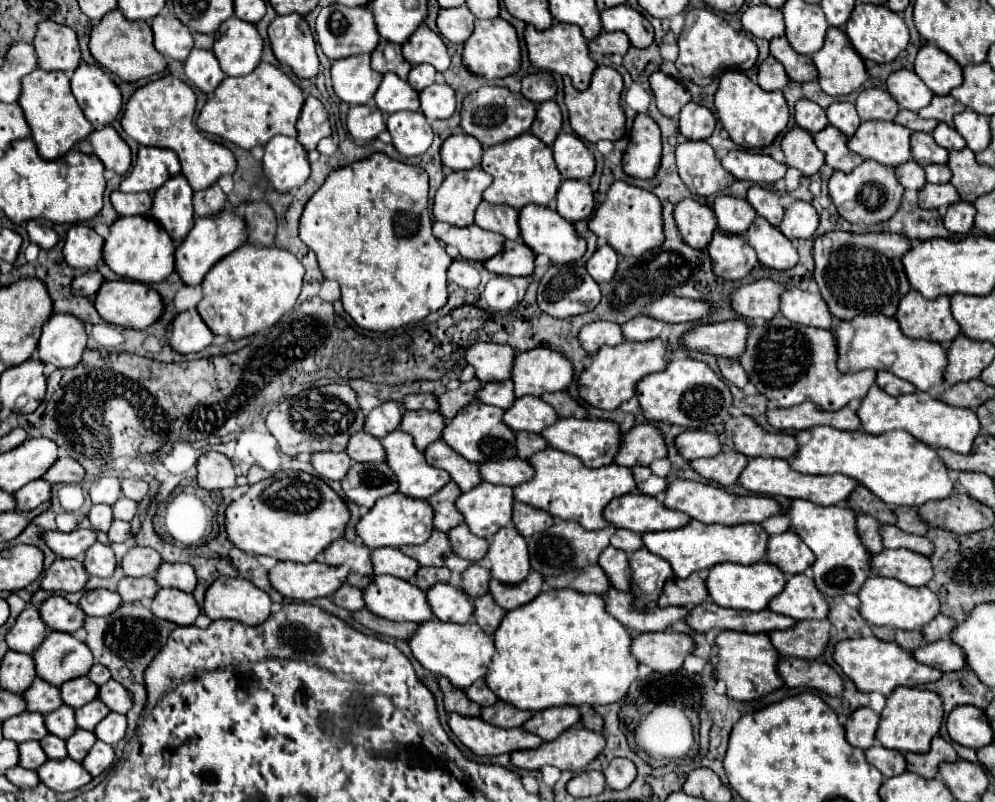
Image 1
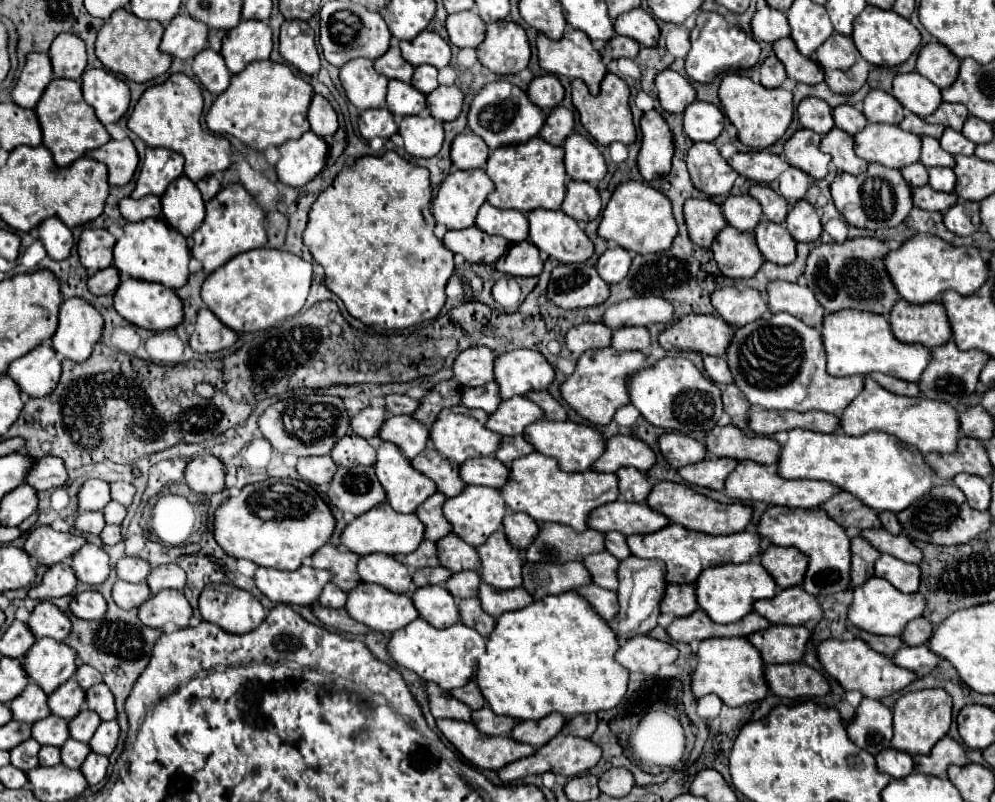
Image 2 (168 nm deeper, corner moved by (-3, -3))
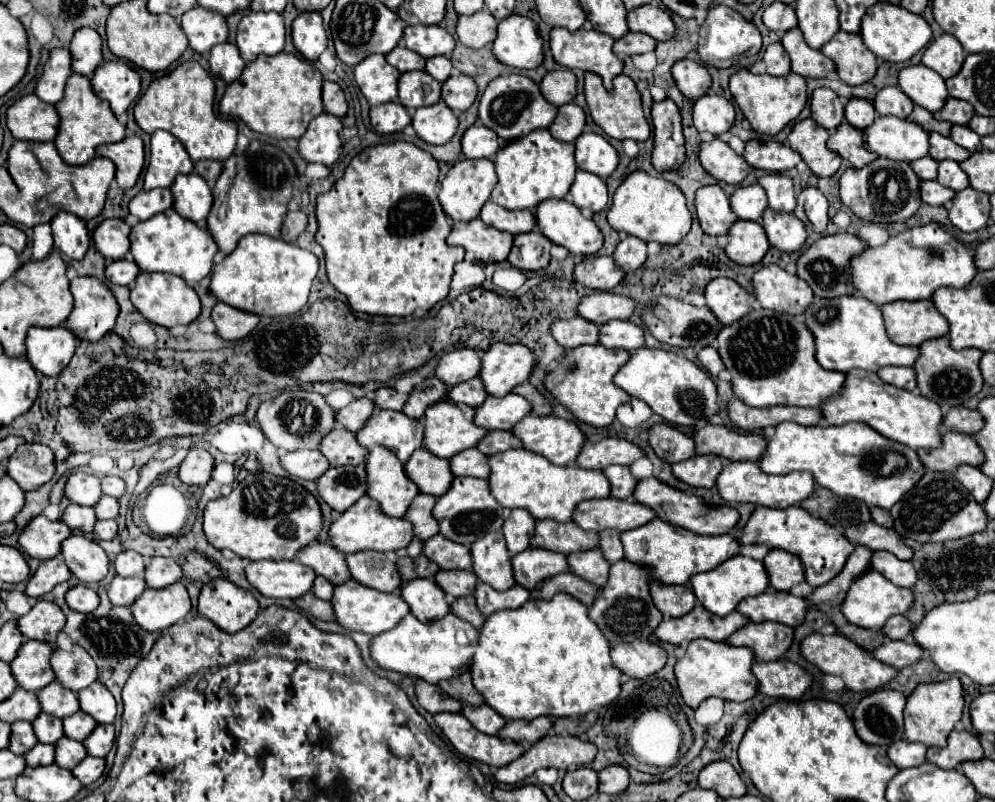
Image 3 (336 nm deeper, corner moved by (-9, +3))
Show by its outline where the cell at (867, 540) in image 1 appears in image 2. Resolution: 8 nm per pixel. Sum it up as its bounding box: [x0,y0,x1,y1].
[850,535,880,587]

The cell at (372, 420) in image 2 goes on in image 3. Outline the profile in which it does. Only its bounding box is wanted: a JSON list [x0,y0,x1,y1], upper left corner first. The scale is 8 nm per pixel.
[336,397,374,433]

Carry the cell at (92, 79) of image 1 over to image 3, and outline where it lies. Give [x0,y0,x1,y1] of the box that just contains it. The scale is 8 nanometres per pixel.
[92,61,140,115]

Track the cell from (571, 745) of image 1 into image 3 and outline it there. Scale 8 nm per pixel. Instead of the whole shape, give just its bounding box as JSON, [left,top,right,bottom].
[494,733,596,785]

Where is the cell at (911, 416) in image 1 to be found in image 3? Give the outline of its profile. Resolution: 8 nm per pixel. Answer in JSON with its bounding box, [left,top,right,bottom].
[820,369,942,449]

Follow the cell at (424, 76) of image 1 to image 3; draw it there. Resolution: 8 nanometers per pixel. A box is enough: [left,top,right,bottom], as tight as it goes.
[426,57,452,81]

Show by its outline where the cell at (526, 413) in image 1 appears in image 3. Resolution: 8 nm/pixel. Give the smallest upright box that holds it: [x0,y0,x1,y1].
[474,393,530,431]

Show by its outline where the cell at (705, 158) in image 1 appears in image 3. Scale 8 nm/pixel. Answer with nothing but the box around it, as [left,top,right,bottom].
[700,137,750,185]

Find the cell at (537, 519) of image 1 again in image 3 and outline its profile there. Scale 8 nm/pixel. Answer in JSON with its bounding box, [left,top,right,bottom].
[504,509,534,555]

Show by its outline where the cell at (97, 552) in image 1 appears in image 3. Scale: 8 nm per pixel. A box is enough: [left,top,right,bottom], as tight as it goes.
[62,535,108,581]

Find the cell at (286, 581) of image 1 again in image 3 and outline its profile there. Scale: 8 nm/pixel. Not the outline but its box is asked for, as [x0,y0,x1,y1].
[246,561,316,599]

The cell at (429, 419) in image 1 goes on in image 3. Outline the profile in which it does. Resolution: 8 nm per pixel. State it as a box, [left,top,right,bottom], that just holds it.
[356,409,424,463]

